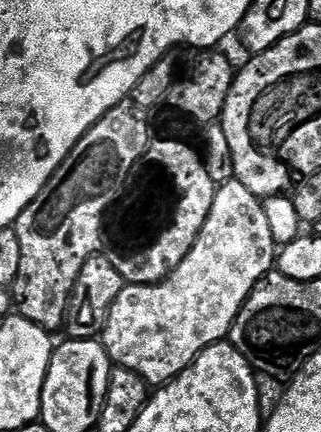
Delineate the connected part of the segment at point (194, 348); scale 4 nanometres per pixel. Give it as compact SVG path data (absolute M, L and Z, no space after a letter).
M235 180L217 186L214 208L210 208L210 216L206 216L206 224L202 224L198 240L194 248L190 248L190 256L186 256L186 260L182 260L182 264L178 264L178 268L174 268L174 272L170 272L170 276L160 282L153 286L125 285L118 300L114 300L114 308L110 308L102 335L109 360L113 366L138 372L138 376L142 376L149 387L167 386L183 370L188 369L207 346L223 342L231 335L234 320L258 280L273 273L277 255L278 247L270 233L263 201L250 192L246 184Z

